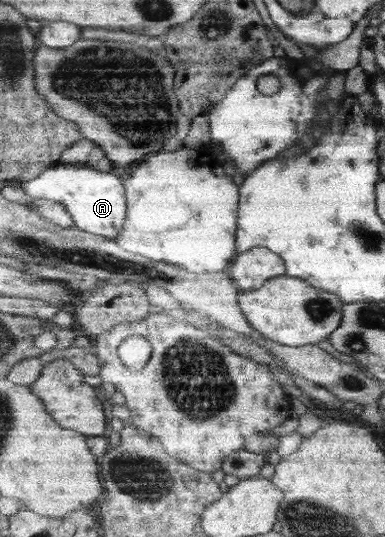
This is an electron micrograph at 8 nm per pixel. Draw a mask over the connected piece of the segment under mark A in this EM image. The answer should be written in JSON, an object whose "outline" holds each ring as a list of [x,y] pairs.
{"outline":[[[60,162],[37,179],[22,182],[21,186],[34,199],[54,199],[64,203],[74,215],[77,226],[92,234],[116,240],[126,227],[126,219],[129,218],[129,197],[125,176],[120,171],[104,172]]]}

